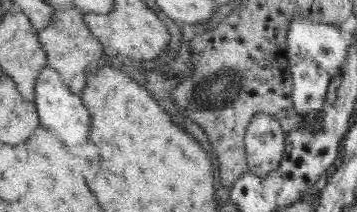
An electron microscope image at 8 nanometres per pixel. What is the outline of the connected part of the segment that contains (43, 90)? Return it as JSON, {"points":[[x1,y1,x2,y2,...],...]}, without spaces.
{"points":[[45,66,37,74,37,80,34,82,34,108,37,109,37,116,41,127,55,130,59,136,63,136,65,144,77,146,87,142,89,138,89,116,87,109,83,105,80,95,75,94,67,88,61,75,53,68]]}

